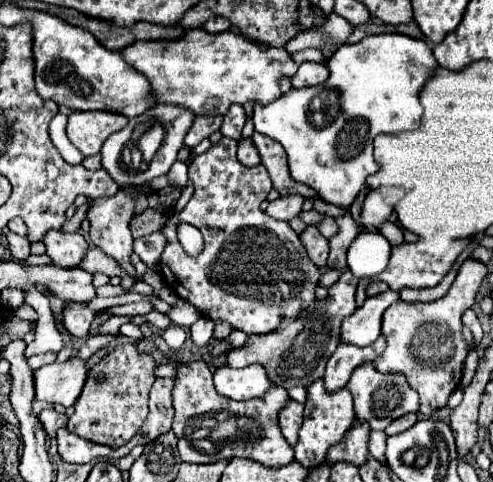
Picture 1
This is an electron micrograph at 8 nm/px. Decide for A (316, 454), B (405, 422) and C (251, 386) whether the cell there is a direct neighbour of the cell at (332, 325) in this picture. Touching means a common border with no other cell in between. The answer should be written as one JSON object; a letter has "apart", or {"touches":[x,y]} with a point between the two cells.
{"A":{"touches":[314,382]},"B":"apart","C":{"touches":[252,364]}}

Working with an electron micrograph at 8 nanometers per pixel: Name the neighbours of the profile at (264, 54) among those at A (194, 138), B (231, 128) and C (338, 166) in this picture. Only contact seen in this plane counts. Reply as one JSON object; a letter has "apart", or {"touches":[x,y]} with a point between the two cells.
{"A":{"touches":[210,115]},"B":{"touches":[231,105]},"C":{"touches":[268,102]}}

